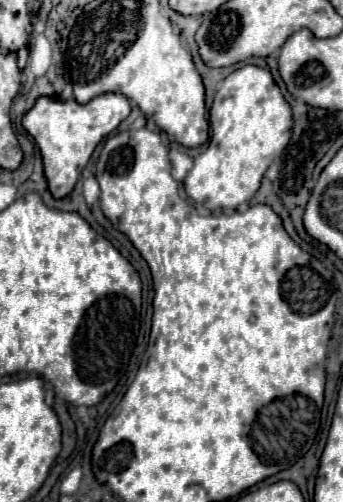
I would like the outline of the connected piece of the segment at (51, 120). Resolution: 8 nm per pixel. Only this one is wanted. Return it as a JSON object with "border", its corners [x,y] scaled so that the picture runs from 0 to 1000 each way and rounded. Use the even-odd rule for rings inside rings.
{"border":[[[303,185],[233,209],[222,201],[175,201],[157,193],[117,193],[105,209],[70,229],[64,249],[99,273],[122,325],[128,325],[128,353],[140,361],[140,376],[157,396],[192,392],[227,353],[233,341],[251,333],[274,293],[332,261],[367,233],[379,229],[379,201],[350,185]]]}

